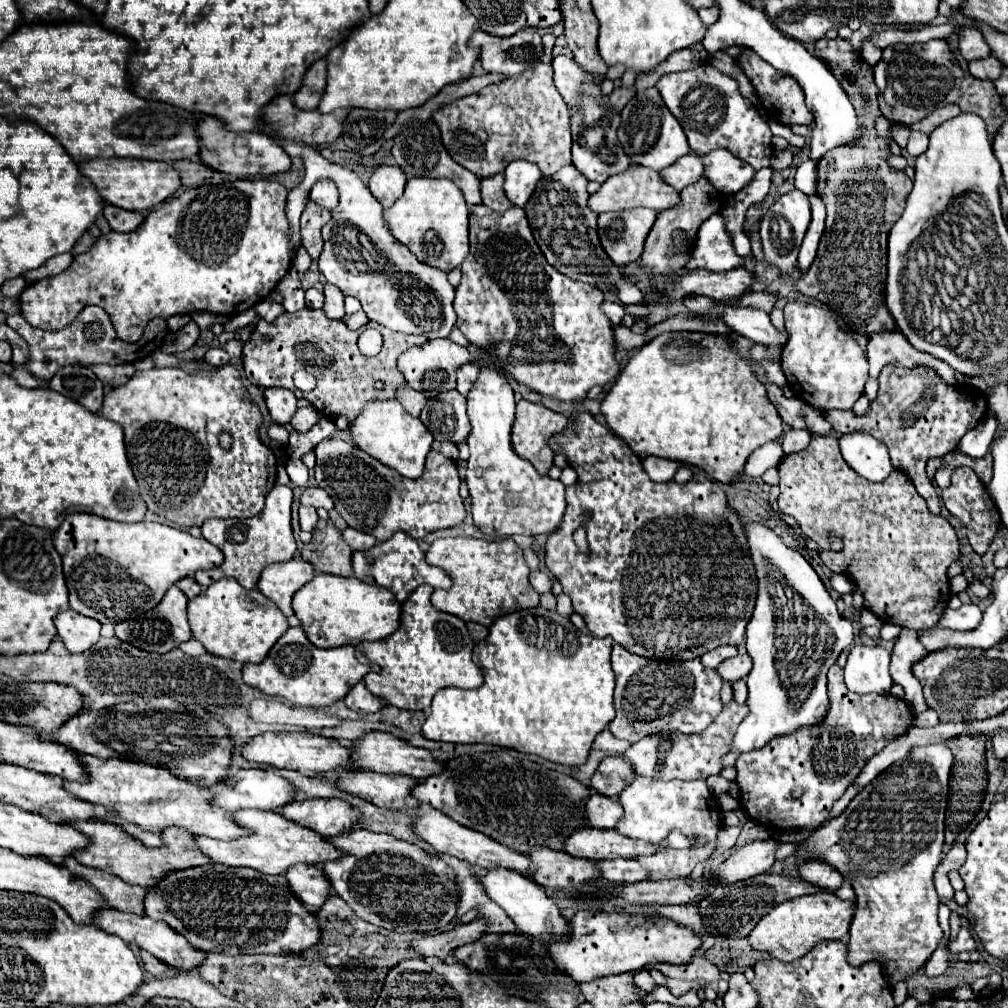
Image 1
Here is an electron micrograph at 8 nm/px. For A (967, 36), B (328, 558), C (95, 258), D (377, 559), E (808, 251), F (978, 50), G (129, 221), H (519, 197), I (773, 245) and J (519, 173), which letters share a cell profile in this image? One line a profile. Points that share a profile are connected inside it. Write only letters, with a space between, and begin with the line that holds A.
A F
B
C
D
E
G
H J
I

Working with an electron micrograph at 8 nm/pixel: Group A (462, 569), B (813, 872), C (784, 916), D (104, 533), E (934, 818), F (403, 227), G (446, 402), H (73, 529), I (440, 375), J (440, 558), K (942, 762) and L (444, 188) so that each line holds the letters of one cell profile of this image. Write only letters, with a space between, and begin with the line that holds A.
A J
B
C
D H
E K
F L
G
I

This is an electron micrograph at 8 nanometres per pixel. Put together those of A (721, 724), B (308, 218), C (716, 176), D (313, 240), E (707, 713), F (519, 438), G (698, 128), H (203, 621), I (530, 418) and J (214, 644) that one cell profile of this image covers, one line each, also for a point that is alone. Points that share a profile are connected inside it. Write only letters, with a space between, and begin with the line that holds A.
A
B D
C
E
F I
G
H J

